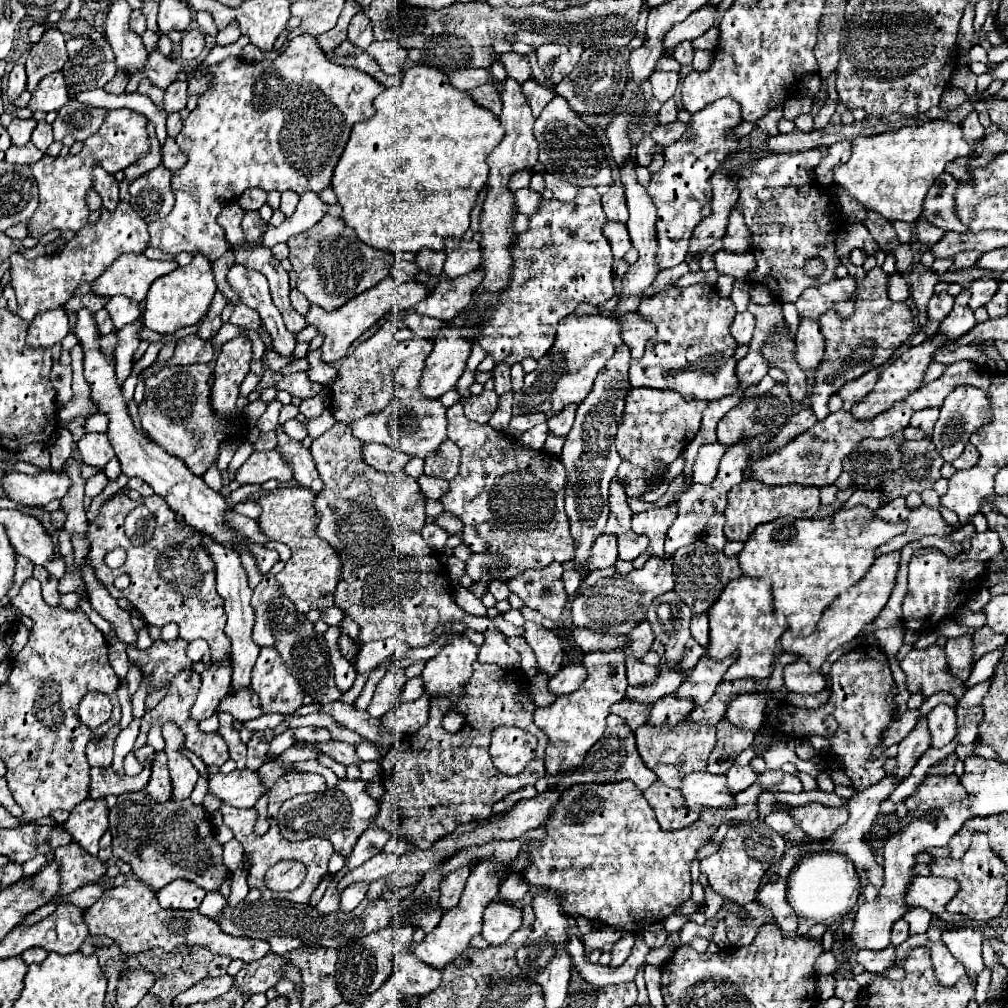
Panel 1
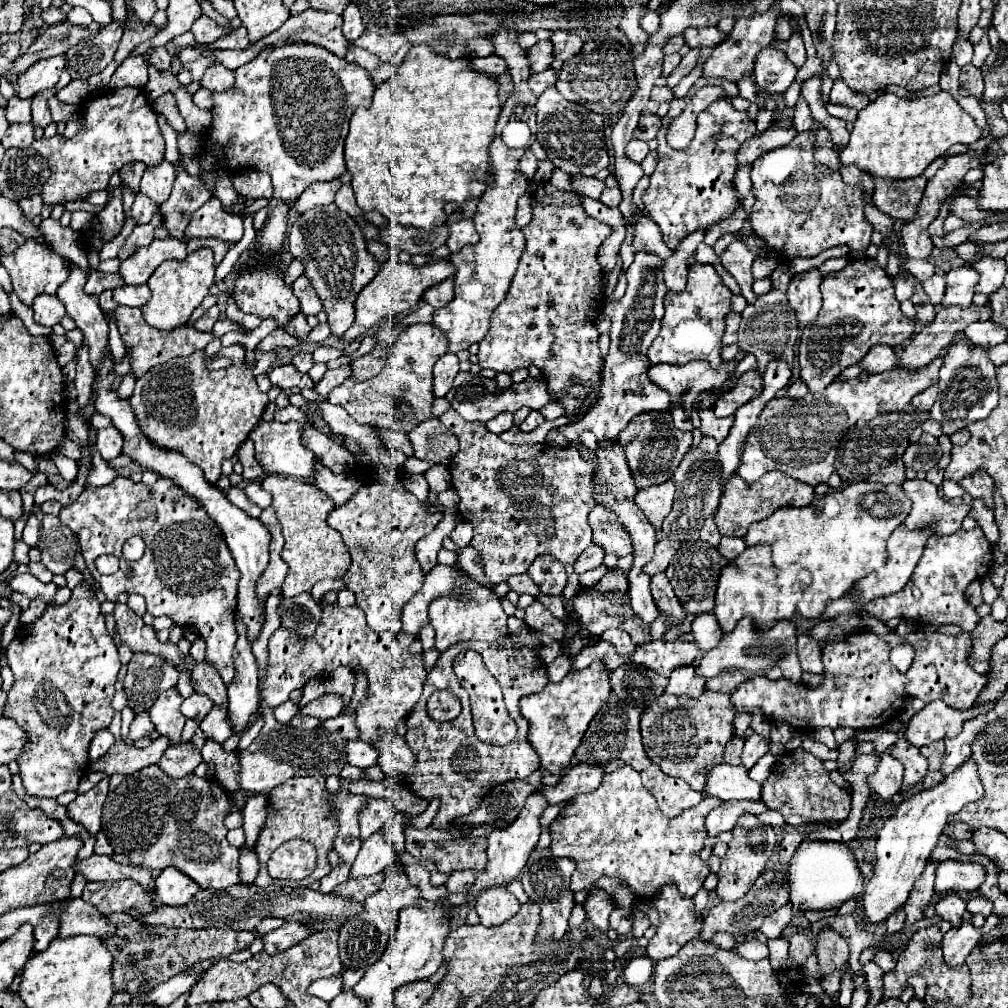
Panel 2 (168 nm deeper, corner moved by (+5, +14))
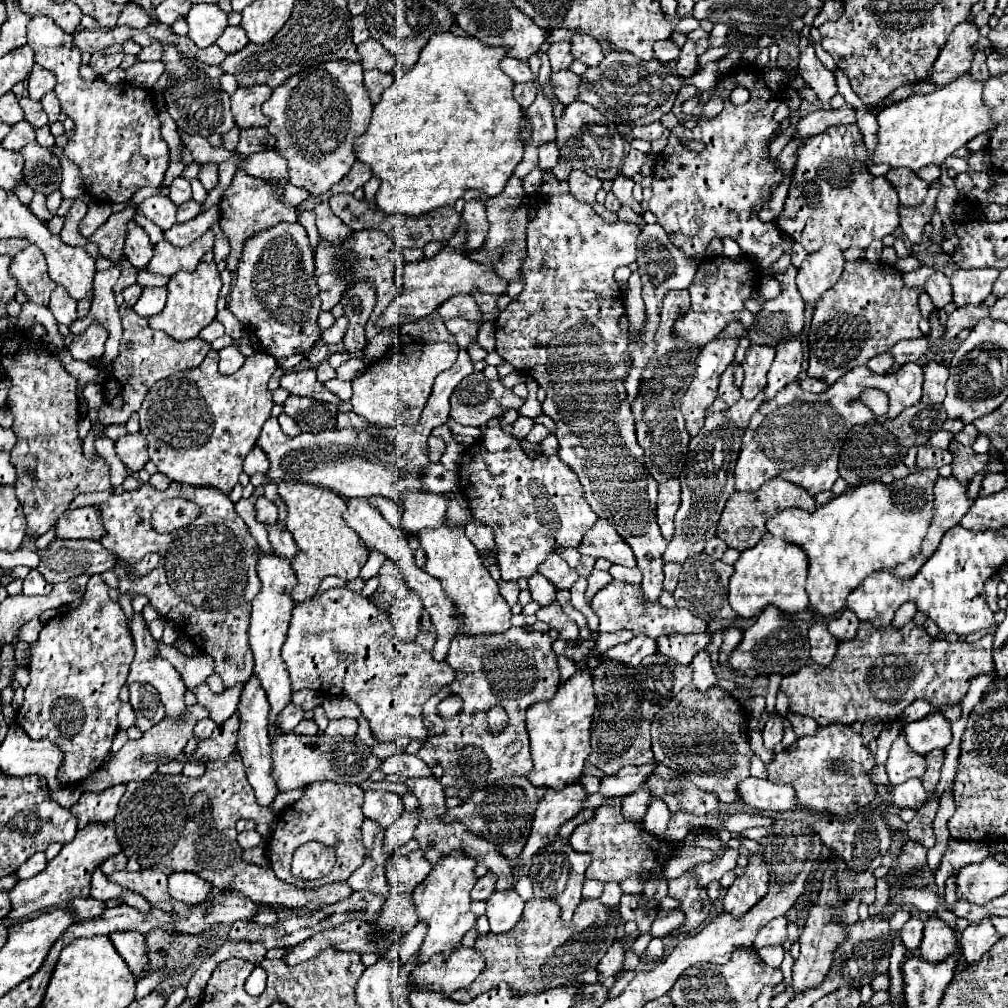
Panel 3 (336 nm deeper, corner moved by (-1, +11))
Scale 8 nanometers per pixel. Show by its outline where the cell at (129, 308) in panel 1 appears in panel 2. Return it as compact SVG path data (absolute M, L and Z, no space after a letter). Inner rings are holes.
M122 285L114 289L114 299L118 305L126 307L144 307L152 297L148 285Z

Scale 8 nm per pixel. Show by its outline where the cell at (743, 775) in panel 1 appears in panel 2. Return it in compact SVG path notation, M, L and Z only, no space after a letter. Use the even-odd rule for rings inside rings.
M752 733L752 735L746 739L746 743L744 743L742 765L744 765L746 769L752 769L752 767L758 763L758 759L760 759L764 753L768 753L768 751L770 751L768 741L766 741L760 733Z

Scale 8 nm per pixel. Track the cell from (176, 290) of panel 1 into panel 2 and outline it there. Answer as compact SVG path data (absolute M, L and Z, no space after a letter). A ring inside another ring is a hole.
M198 249L198 251L190 253L182 263L164 261L148 279L152 299L142 307L142 315L144 315L146 323L156 329L162 329L162 331L174 331L176 327L186 325L192 311L210 293L210 285L214 283L214 271L216 269L214 269L212 249Z

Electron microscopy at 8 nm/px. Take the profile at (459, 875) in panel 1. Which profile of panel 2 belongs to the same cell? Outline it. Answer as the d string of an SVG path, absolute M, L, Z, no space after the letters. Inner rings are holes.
M454 871L446 883L446 889L450 893L464 893L470 889L470 885L474 883L476 877L478 877L476 871Z

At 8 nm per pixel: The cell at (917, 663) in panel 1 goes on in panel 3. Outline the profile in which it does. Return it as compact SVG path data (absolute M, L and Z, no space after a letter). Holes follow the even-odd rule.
M862 622L854 640L838 644L830 666L804 666L796 674L782 678L780 690L790 702L790 712L810 716L818 726L854 724L866 718L880 718L880 722L888 724L918 698L934 708L960 704L976 676L994 672L992 640L994 634L988 632L980 638L980 646L976 646L932 638L914 622L900 630L892 626L876 628Z

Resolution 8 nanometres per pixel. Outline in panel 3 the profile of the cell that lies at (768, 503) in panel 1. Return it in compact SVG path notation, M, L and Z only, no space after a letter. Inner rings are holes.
M782 478L768 480L756 492L734 492L734 496L730 496L730 500L726 502L726 508L722 512L722 518L720 518L716 534L730 548L746 550L746 548L754 546L764 536L766 518L772 518L778 512L782 512L784 508L792 508L792 506L794 508L802 508L806 512L814 512L816 510L816 500L804 488L798 488L798 484L788 484L788 480L782 480Z

